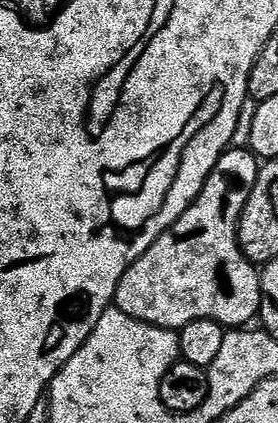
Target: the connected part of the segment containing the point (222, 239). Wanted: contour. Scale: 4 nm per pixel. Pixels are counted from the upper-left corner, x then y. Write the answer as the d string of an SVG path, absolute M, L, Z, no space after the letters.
M230 148L225 153L219 156L219 160L215 164L215 168L207 176L207 180L203 184L203 188L199 192L199 196L188 208L179 216L179 220L175 220L175 224L164 230L155 241L151 244L151 248L147 248L147 252L143 252L143 256L139 256L139 260L135 260L135 264L131 264L131 268L127 268L127 272L123 276L123 280L119 280L117 285L117 296L115 299L116 309L127 312L127 316L131 316L140 322L146 322L152 326L159 328L167 328L168 330L175 330L180 332L187 324L191 324L195 320L203 320L210 318L215 320L221 326L226 328L245 328L250 325L249 322L258 317L261 308L261 276L258 267L246 258L245 253L241 250L241 245L237 239L237 229L239 228L239 220L243 208L247 204L247 200L251 196L251 188L255 188L255 180L257 179L257 172L259 169L259 159L252 150L234 149Z

